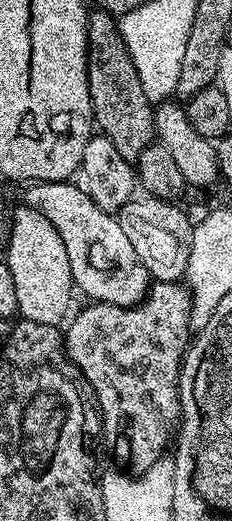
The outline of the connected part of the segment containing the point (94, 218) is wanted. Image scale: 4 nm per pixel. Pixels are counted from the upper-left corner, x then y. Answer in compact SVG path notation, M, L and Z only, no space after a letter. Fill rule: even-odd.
M74 182L31 183L24 204L37 208L52 222L67 250L73 287L91 301L130 308L139 304L150 290L152 277L136 255L131 240L120 227L117 215L100 210L88 198L86 189Z

